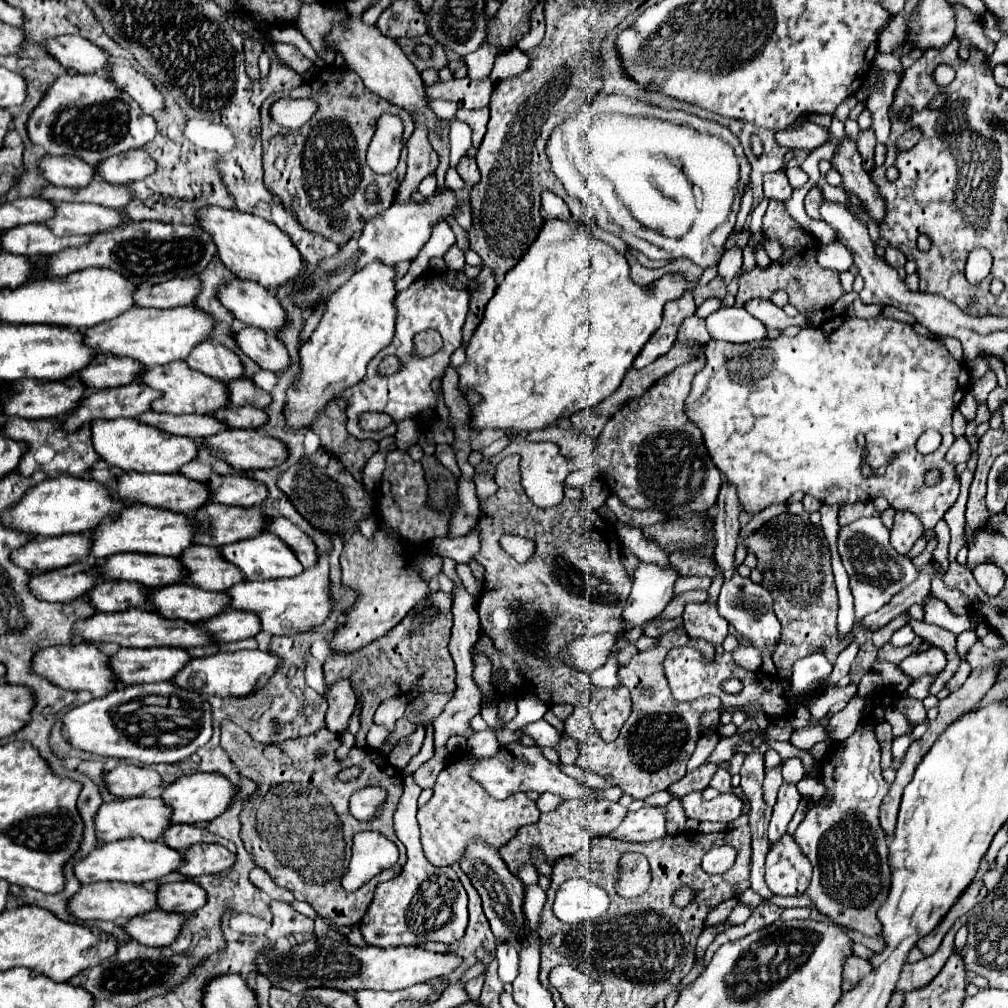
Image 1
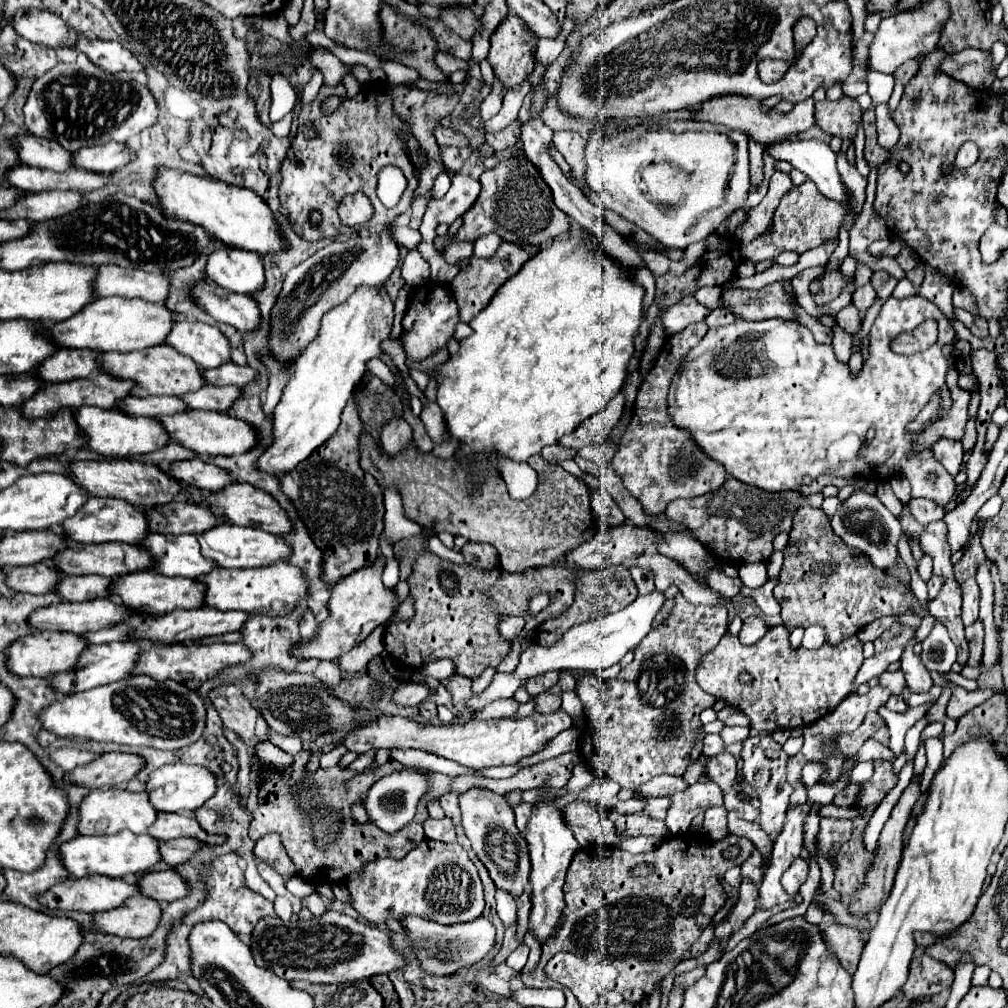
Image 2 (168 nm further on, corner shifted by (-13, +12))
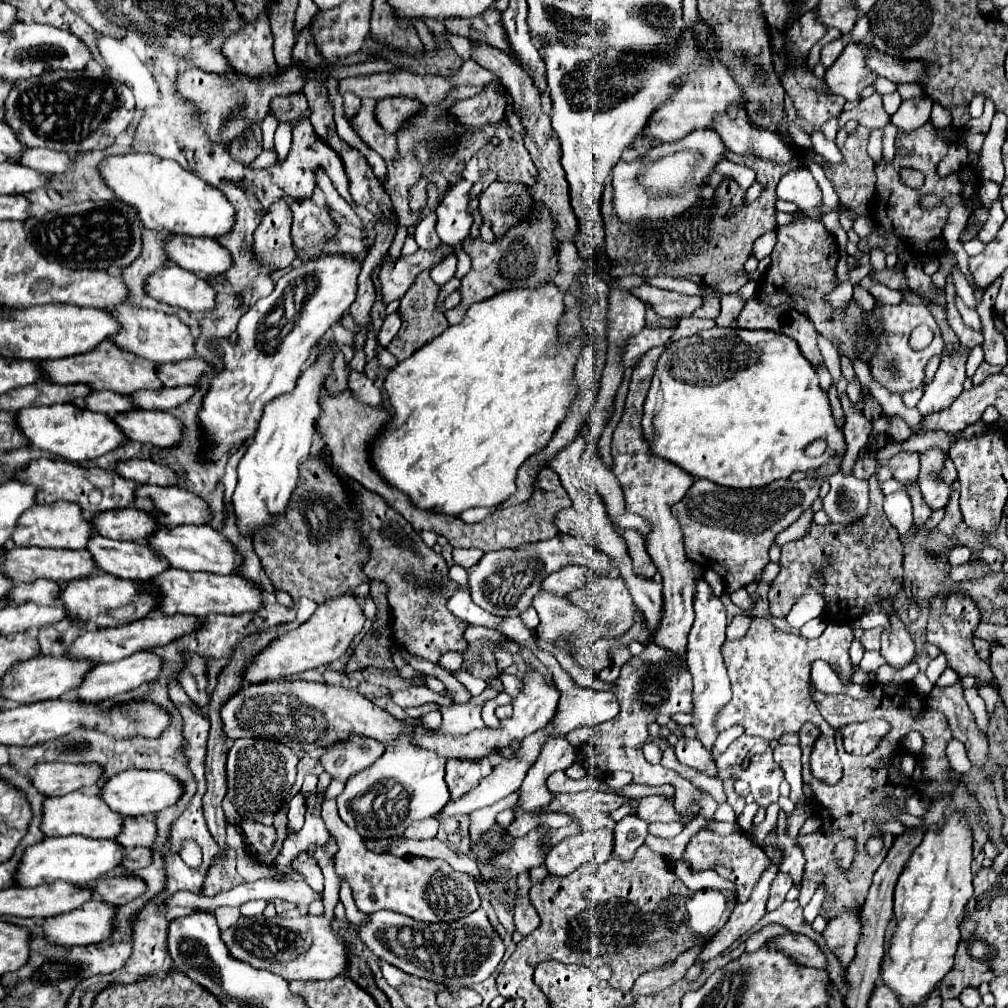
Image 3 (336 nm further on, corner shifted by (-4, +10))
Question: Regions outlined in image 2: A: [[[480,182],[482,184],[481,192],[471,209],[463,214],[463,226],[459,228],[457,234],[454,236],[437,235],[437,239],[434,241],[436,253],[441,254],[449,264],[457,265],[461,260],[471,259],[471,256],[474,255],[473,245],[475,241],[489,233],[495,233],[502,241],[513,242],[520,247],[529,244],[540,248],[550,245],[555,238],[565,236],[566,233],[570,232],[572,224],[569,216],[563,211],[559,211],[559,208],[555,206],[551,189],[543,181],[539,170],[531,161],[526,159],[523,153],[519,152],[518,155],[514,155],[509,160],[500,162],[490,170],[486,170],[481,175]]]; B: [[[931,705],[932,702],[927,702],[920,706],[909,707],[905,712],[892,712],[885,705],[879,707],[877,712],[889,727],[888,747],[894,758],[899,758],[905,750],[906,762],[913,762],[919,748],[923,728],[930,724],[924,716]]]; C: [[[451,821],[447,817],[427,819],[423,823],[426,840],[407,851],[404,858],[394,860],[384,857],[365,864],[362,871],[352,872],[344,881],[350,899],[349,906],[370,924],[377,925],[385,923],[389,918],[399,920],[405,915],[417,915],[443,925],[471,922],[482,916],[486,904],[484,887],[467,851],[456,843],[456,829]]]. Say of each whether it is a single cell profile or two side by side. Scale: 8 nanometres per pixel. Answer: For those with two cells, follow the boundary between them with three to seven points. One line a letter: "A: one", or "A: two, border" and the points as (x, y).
A: two, border (472, 245), (469, 242), (453, 242), (441, 254)
B: two, border (923, 717), (905, 733), (905, 749)
C: two, border (426, 839), (437, 839), (455, 843)

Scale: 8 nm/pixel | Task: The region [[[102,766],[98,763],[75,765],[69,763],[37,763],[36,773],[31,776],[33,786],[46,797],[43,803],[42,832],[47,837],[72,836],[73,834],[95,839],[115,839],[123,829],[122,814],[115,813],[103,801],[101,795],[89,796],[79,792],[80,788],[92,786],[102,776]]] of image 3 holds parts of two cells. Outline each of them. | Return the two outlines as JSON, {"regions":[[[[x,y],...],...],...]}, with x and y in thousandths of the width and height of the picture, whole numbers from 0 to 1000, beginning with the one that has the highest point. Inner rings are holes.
{"regions":[[[[38,756],[35,760],[36,767],[31,770],[31,775],[44,790],[63,790],[95,778],[101,770],[101,763],[100,758],[93,756],[85,759]]],[[[78,785],[69,786],[63,790],[46,791],[41,813],[41,822],[47,830],[80,827],[85,831],[114,832],[122,822],[121,808],[110,804],[105,795],[102,795],[100,789],[88,790]]]]}

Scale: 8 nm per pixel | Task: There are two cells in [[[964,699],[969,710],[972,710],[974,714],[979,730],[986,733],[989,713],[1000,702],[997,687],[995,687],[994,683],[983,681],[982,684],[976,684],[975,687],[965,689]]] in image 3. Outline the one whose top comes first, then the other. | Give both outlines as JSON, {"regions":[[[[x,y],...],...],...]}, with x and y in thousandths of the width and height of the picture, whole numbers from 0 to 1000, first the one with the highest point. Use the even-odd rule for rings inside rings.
{"regions":[[[[979,676],[968,679],[968,682],[973,692],[976,693],[979,707],[983,707],[987,699],[992,696],[989,682],[987,682],[986,678],[979,678]]],[[[969,682],[959,683],[956,686],[956,693],[960,698],[961,704],[964,704],[968,718],[974,727],[978,727],[980,721],[981,707],[978,705],[976,693],[970,688]]]]}

